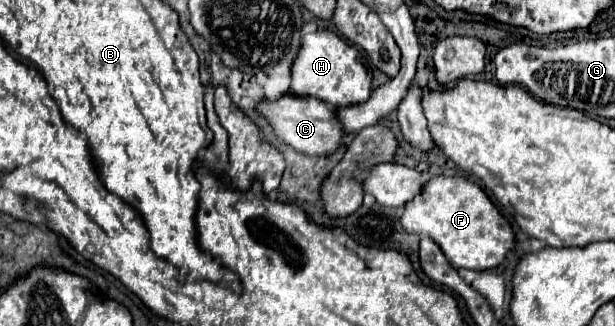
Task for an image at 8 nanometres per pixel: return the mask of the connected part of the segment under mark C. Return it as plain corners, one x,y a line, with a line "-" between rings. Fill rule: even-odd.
286,92
276,100
260,98
256,102
256,112
266,120
266,124
272,128
272,134
280,142
304,154
332,154
340,146
340,140
344,136
334,116
334,110
330,110
326,102
316,100
312,96
298,96
298,94

